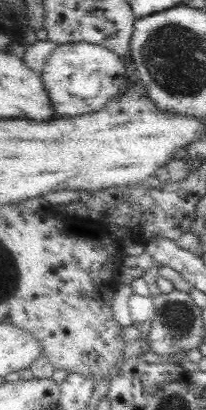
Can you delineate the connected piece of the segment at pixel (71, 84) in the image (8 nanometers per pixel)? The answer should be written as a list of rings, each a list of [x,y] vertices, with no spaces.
[[[83,41],[58,45],[55,51],[49,53],[45,66],[40,71],[41,84],[47,91],[51,109],[57,117],[93,113],[123,87],[127,79],[126,66],[115,54],[101,45]]]

